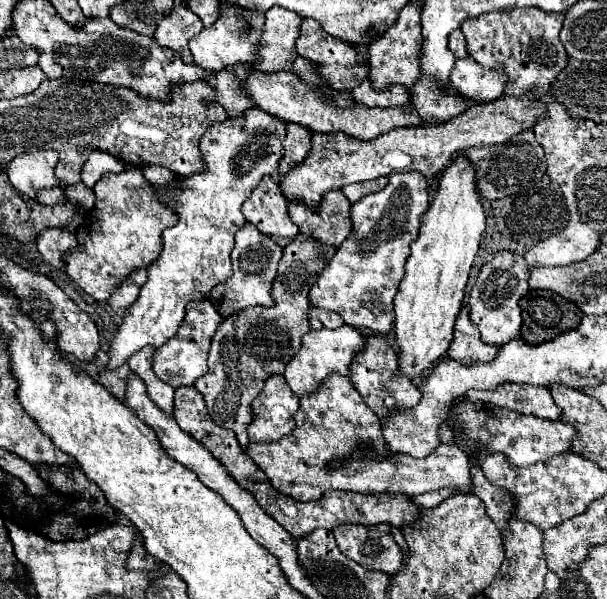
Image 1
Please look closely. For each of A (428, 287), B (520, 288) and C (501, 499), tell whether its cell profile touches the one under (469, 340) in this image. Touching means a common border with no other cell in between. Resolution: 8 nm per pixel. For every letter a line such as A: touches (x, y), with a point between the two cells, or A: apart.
A: touches (453, 329)
B: touches (477, 328)
C: apart

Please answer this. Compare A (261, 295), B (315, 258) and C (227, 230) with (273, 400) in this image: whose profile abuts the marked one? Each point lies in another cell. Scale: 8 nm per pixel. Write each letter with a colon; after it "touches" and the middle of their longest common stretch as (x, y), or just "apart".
A: apart
B: touches (253, 400)
C: apart

